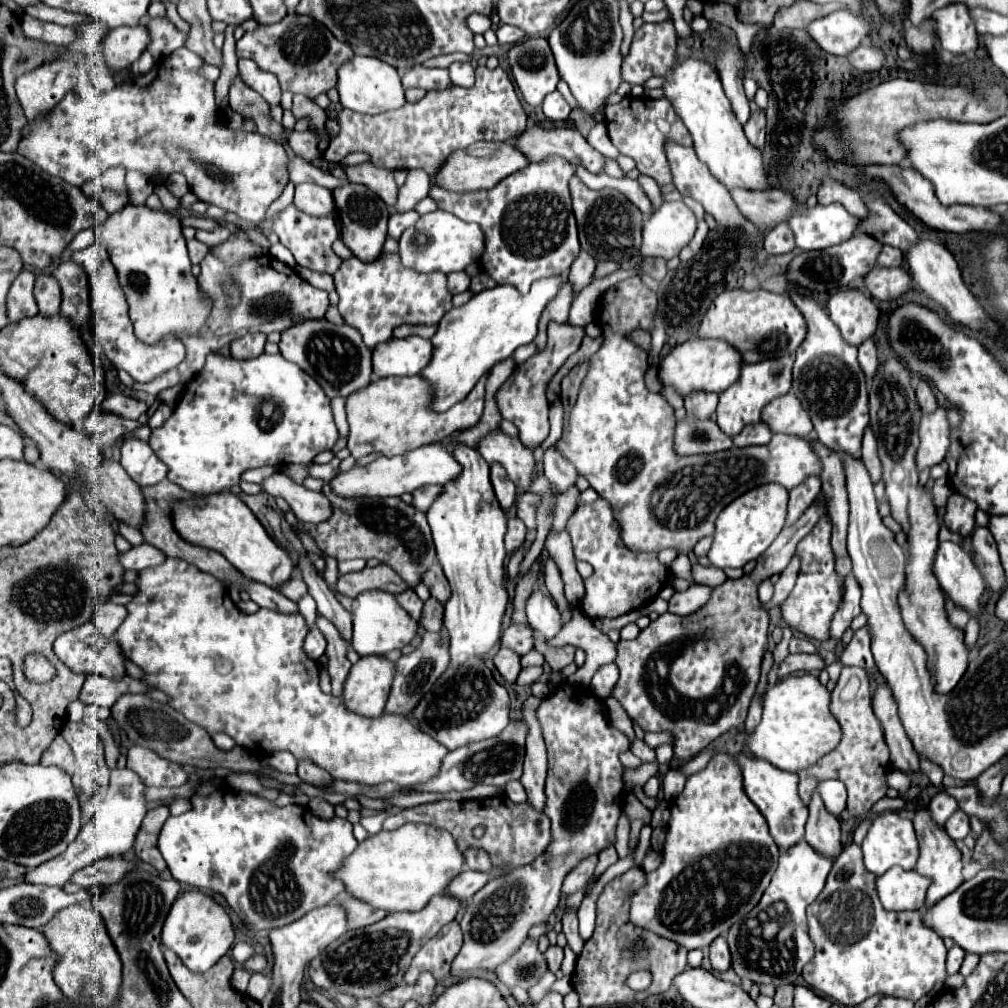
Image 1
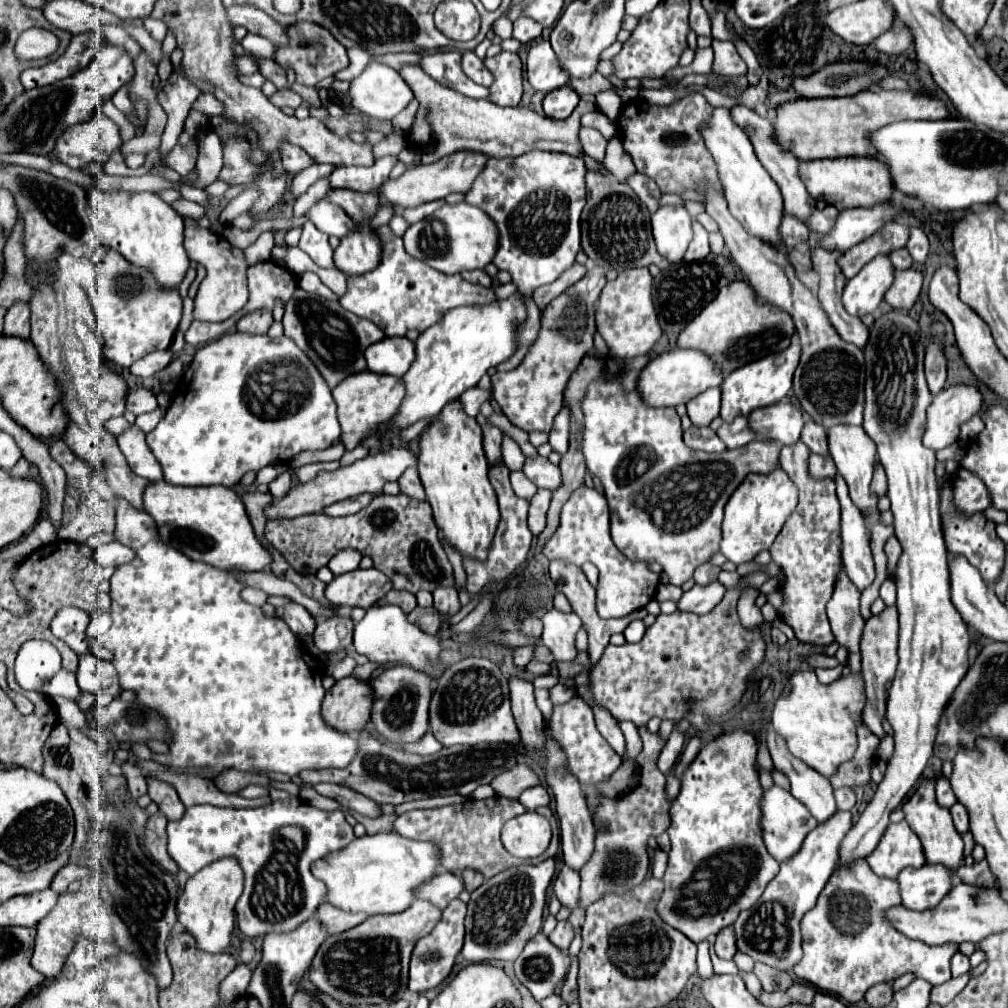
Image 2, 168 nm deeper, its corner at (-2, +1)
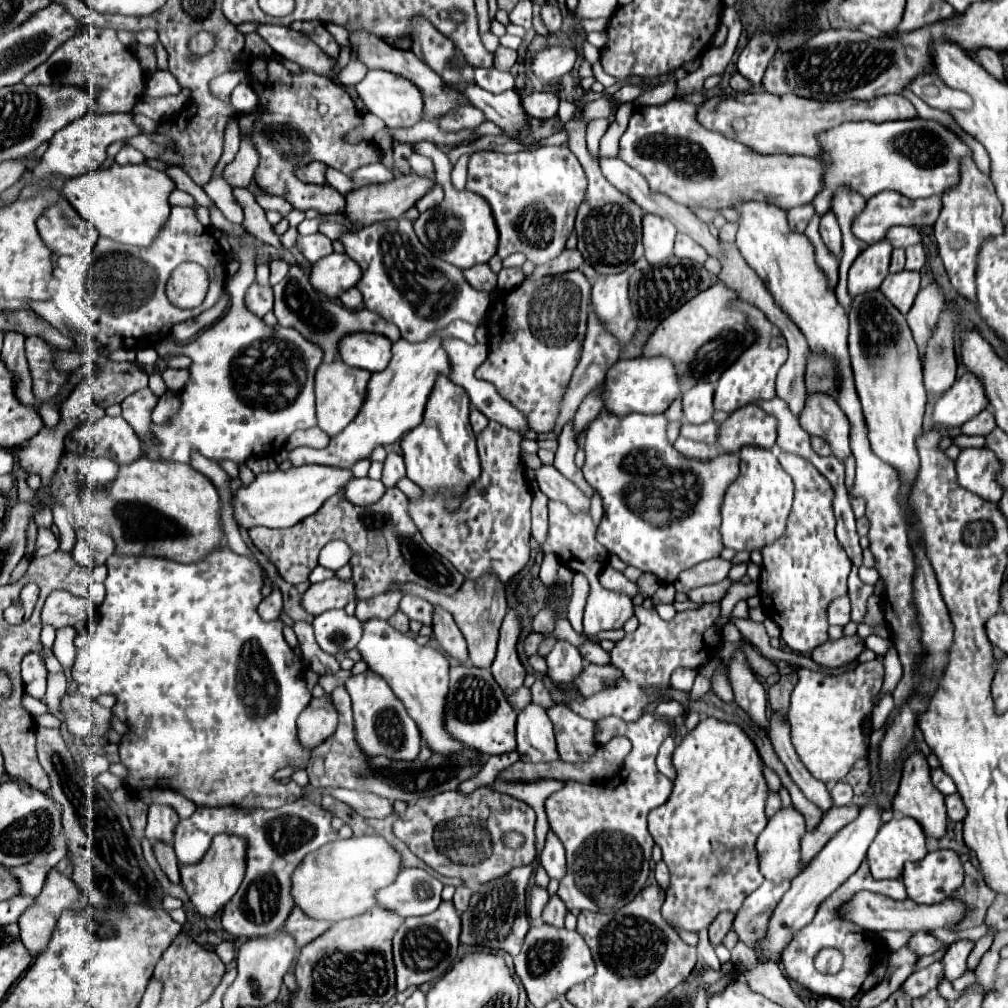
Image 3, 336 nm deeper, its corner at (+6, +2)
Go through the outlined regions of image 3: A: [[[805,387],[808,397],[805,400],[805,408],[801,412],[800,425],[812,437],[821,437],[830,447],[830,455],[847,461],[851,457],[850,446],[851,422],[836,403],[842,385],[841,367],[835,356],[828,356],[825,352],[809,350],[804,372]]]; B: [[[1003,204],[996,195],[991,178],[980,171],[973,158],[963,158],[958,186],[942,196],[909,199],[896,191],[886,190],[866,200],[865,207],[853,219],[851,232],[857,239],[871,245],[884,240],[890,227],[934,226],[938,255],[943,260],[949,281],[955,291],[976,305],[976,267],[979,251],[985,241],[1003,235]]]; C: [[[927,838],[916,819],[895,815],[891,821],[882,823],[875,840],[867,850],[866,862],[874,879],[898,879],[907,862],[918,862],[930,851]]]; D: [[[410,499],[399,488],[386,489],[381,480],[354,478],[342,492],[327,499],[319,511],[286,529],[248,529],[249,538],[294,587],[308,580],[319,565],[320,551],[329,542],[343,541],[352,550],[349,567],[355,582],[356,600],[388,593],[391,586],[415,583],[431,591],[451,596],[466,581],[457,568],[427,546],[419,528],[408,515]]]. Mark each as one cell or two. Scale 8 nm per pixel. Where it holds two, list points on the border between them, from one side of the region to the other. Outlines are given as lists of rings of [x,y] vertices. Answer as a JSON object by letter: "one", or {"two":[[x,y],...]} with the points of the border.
{"A":{"two":[[808,395],[824,393],[835,400]]},"B":{"two":[[942,196],[941,207],[938,217],[933,223],[934,225]]},"C":"one","D":{"two":[[386,489],[374,503],[367,505],[353,504],[344,497],[343,491]]}}

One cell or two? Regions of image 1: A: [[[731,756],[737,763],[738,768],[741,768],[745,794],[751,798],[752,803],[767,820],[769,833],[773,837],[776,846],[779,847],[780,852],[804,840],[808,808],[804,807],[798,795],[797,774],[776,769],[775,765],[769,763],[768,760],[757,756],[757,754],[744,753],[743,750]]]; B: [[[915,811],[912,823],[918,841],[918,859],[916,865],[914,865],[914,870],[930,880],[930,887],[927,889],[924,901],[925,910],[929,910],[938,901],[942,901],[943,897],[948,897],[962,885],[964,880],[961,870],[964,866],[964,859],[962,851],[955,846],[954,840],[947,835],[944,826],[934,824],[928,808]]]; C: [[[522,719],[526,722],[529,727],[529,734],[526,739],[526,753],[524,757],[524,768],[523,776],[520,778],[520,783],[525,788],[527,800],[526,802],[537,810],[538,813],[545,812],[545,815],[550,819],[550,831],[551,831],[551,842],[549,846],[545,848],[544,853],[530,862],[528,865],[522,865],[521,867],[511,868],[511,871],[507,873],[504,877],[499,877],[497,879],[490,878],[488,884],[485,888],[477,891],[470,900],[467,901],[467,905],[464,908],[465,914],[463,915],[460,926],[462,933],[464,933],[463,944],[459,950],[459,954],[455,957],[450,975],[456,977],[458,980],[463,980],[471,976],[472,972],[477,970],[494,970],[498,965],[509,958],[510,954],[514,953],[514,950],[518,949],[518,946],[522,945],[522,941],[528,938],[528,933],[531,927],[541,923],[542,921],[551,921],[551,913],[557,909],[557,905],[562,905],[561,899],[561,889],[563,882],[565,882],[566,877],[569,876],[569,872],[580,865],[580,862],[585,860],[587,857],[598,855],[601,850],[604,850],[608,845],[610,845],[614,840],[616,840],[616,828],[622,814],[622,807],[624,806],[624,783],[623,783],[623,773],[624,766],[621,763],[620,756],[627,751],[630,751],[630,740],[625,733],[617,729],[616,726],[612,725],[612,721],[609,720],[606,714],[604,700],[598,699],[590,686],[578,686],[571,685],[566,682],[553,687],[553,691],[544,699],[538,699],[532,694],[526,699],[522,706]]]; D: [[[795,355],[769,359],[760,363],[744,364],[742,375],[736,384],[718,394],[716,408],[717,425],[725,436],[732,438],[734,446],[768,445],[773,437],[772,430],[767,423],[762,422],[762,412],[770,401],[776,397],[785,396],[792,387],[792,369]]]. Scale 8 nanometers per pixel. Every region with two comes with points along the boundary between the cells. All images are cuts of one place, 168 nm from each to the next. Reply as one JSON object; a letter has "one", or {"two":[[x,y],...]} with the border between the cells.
{"A":"one","B":"one","C":{"two":[[542,699],[535,708],[535,715],[547,755],[544,811]]},"D":{"two":[[762,422],[749,424],[738,435],[731,437]]}}

